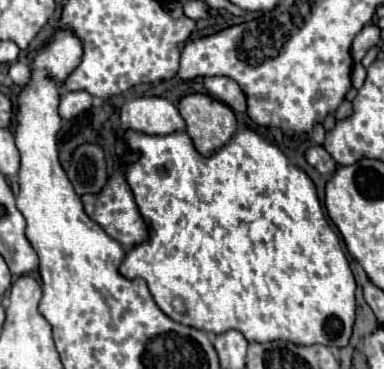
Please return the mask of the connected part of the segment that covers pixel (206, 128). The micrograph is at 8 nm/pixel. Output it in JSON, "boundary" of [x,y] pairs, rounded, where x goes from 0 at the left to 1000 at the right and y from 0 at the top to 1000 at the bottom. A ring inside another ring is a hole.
{"boundary":[[[490,255],[469,271],[464,298],[484,331],[490,369],[531,423],[583,396],[617,347],[604,295],[547,255]]]}

